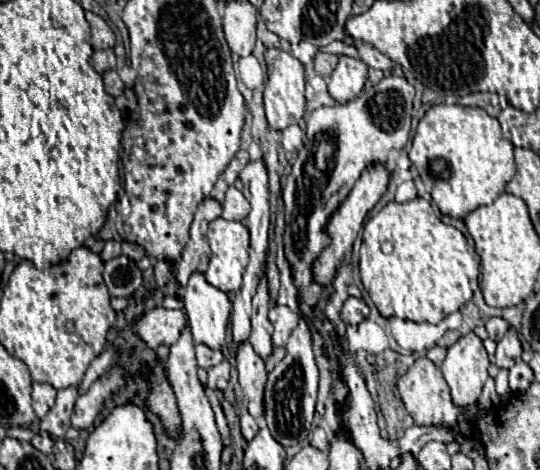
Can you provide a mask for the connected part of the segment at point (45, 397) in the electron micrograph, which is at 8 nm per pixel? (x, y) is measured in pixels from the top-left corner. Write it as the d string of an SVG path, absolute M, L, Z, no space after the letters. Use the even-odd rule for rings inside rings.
M34 383L32 407L40 419L48 413L48 409L54 405L54 401L56 401L56 389L54 387L50 387L48 383Z

